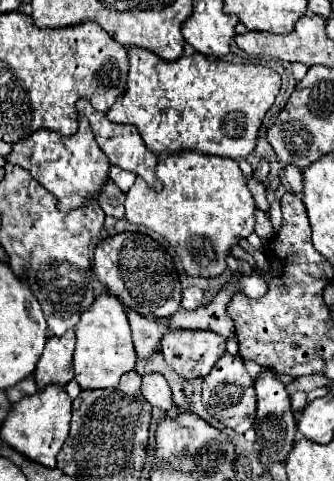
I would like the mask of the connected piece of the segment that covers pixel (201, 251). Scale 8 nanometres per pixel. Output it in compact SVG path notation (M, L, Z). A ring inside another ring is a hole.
M185 150L185 154L171 154L169 158L157 164L157 176L163 182L163 190L153 190L145 184L143 178L137 178L125 200L125 218L133 224L145 224L147 228L159 232L169 240L169 244L177 250L183 260L185 272L191 276L219 276L223 274L225 258L229 248L237 244L237 236L249 236L255 226L253 210L255 200L247 188L247 180L233 158L217 158L205 154L193 154Z

